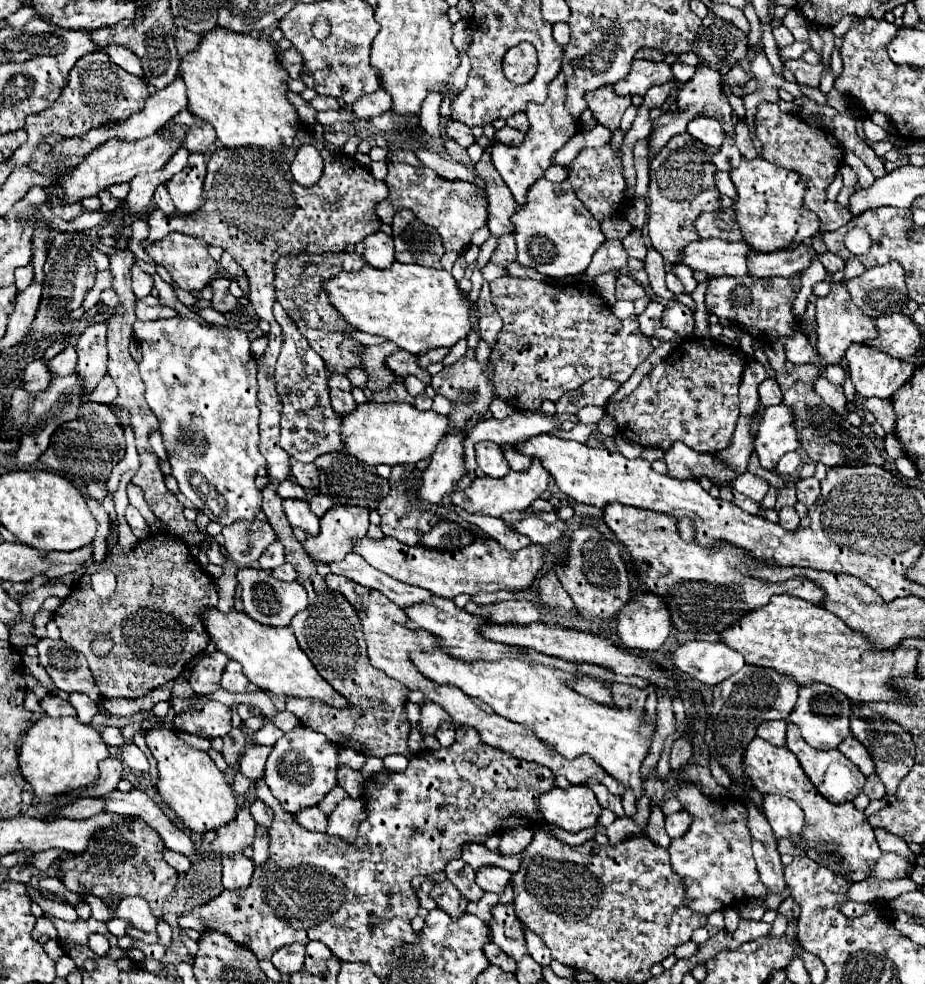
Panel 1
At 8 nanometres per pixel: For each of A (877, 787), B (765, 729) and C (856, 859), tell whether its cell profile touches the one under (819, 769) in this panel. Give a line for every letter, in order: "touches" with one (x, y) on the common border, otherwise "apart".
A: touches (864, 784)
B: touches (785, 732)
C: touches (811, 781)

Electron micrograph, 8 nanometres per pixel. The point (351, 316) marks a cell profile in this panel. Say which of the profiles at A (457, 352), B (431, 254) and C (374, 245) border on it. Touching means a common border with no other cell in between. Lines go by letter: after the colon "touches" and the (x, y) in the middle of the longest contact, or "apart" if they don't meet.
A: touches (456, 341)
B: touches (418, 264)
C: touches (378, 267)

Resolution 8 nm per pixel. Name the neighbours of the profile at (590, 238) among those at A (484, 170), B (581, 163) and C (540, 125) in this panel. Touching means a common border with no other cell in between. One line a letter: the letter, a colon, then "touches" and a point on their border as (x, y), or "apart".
A: touches (512, 221)
B: touches (582, 201)
C: touches (527, 191)

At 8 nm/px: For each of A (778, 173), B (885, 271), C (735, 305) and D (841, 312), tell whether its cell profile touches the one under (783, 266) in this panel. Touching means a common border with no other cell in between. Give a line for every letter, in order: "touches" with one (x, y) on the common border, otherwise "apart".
A: touches (782, 248)
B: apart
C: touches (757, 277)
D: apart

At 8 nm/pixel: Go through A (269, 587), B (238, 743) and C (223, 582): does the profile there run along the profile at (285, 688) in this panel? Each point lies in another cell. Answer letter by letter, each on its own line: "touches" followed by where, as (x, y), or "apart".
A: touches (262, 623)
B: apart
C: touches (222, 611)

